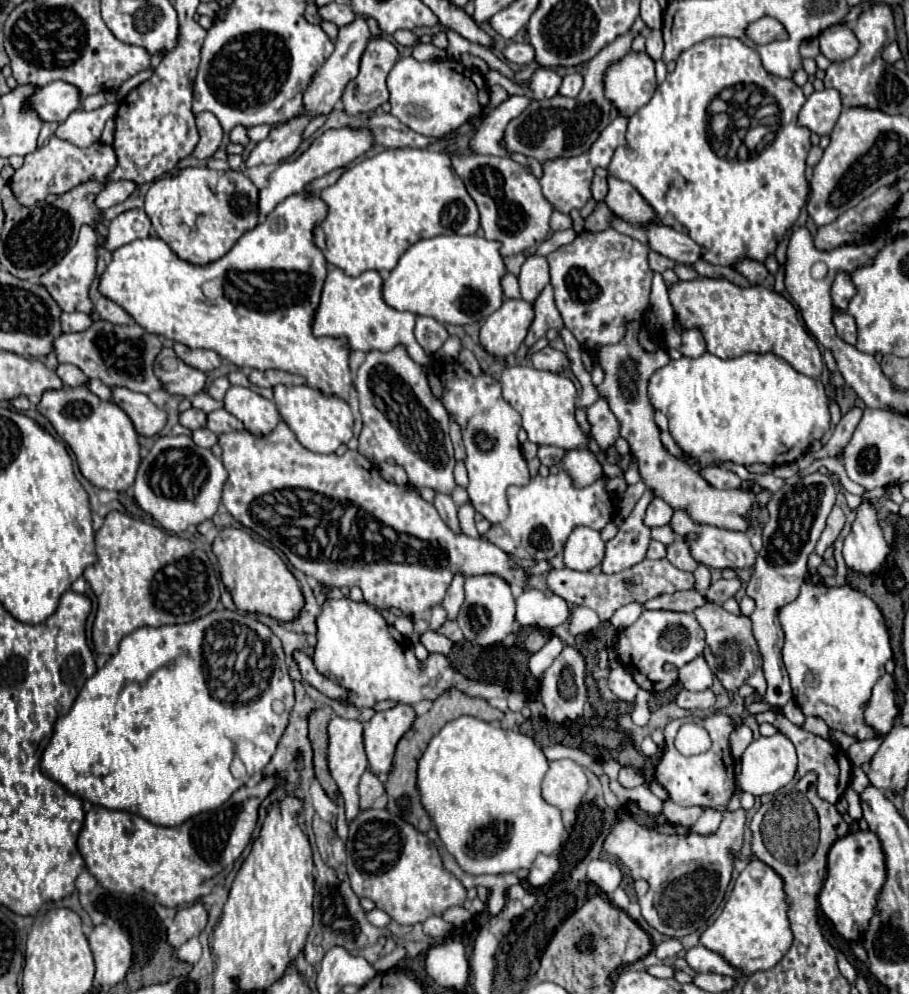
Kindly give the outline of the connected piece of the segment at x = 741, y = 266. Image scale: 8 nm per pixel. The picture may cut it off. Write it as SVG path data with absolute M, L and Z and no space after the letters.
M744 258L744 262L734 262L732 268L746 276L750 280L750 284L760 284L766 276L768 276L768 270L764 268L762 262L752 262L752 258Z

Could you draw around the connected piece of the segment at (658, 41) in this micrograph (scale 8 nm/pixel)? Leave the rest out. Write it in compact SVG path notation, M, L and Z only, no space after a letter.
M650 30L648 38L646 38L646 52L650 54L652 60L660 60L662 58L662 50L664 50L662 32L660 30Z

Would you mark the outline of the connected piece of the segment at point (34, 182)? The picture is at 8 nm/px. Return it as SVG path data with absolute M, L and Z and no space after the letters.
M52 136L40 150L24 156L24 164L14 172L8 184L20 206L32 206L36 202L42 202L48 194L64 194L90 178L104 180L114 168L116 168L116 154L112 146L98 142L92 148L80 150L66 140L58 140L56 136Z

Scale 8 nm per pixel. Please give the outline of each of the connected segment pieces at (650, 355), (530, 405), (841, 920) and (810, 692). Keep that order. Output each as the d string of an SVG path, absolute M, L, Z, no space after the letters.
M642 322L628 324L626 336L618 344L600 346L596 350L598 362L606 372L604 382L598 386L600 396L610 404L610 410L620 422L620 436L624 436L630 442L632 454L638 458L642 482L664 502L668 502L674 510L688 510L688 516L698 524L710 524L726 530L736 532L748 532L750 530L750 518L748 512L754 504L760 504L762 508L768 504L768 498L772 498L770 490L752 492L752 490L718 490L714 486L708 486L704 478L696 470L692 470L684 460L672 456L660 442L660 430L654 422L654 408L648 398L648 378L660 370L660 366L666 366L670 362L666 350L654 342L648 332L642 328Z
M512 366L502 372L502 396L522 416L522 428L528 432L528 440L534 444L550 444L564 450L588 446L592 452L599 447L593 438L584 436L574 420L576 386L562 374L536 370L534 366Z
M872 830L850 832L832 844L828 852L828 876L818 894L818 906L844 940L860 942L864 938L864 930L868 930L868 922L876 914L876 894L884 886L884 878L884 850L880 850L880 838Z
M804 582L794 602L780 608L780 626L784 630L784 664L790 674L794 700L806 716L822 718L830 728L860 740L870 740L876 730L864 722L864 706L872 694L872 686L884 674L884 664L892 658L890 636L878 606L864 592L852 586L826 586L822 582Z

